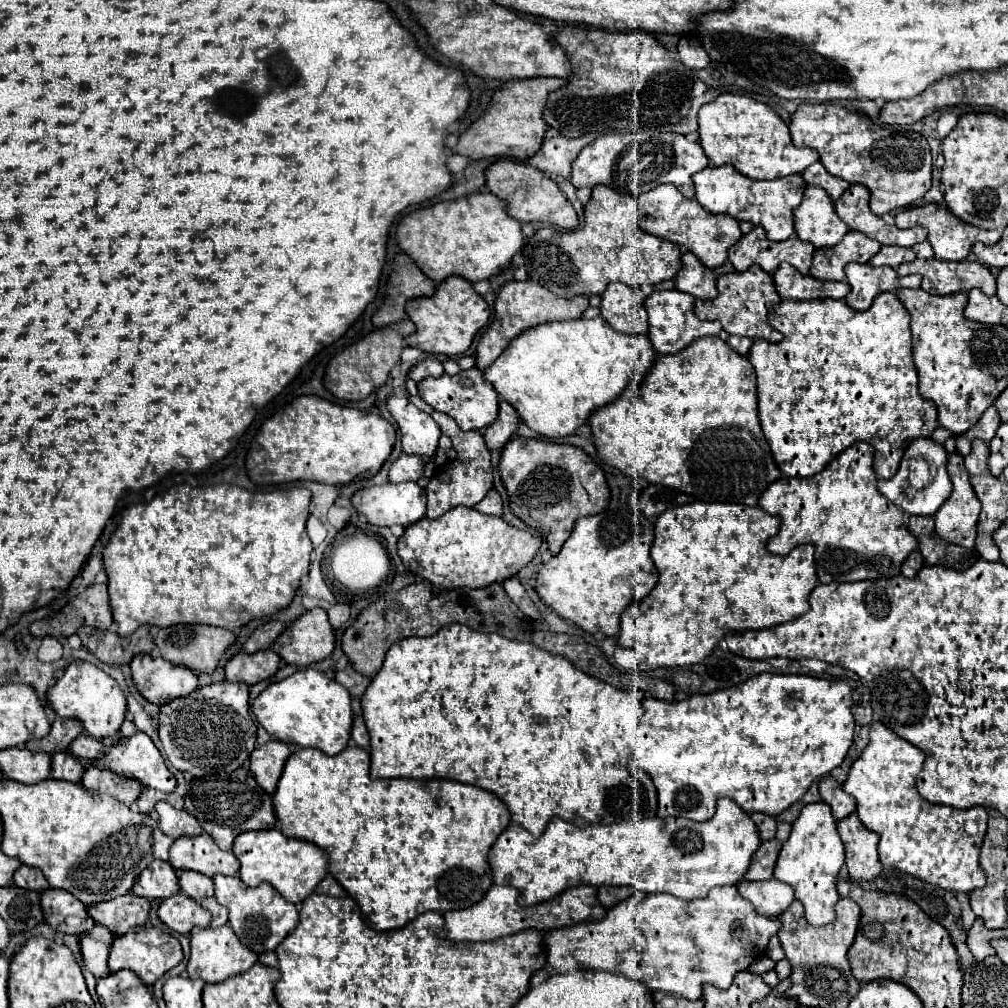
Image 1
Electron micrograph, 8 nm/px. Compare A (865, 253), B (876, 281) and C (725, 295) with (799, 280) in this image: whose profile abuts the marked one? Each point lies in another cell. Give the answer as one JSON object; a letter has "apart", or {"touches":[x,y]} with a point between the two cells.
{"A":{"touches":[823,279]},"B":{"touches":[849,288]},"C":{"touches":[775,288]}}

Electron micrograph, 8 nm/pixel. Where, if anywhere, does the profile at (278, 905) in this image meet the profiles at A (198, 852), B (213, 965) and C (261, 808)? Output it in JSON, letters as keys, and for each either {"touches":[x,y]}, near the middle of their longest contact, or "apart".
{"A":{"touches":[224,874]},"B":{"touches":[240,940]},"C":"apart"}

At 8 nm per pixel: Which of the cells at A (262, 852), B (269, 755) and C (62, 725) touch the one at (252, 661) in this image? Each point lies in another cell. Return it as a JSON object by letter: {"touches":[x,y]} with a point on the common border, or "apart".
{"A":"apart","B":"apart","C":"apart"}

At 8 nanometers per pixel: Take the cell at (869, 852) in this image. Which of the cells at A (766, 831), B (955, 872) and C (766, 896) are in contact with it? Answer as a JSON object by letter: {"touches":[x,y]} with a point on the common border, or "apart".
{"A":"apart","B":{"touches":[872,831]},"C":"apart"}

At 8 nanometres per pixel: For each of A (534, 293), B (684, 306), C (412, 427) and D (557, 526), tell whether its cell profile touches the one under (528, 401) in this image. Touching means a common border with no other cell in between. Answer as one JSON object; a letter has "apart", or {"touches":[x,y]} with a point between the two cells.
{"A":{"touches":[528,329]},"B":{"touches":[651,343]},"C":"apart","D":{"touches":[546,438]}}

